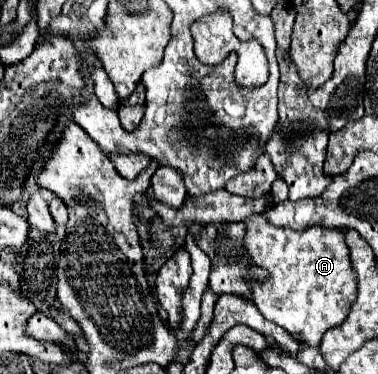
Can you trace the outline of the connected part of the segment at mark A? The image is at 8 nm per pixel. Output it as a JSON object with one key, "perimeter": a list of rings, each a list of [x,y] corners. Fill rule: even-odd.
{"perimeter":[[[262,215],[248,217],[246,221],[246,249],[254,265],[268,269],[270,277],[252,287],[252,301],[260,313],[296,333],[304,345],[318,347],[322,333],[346,319],[346,309],[354,301],[354,273],[350,269],[350,255],[344,237],[338,229],[310,227],[304,231],[280,229],[270,225]]]}

